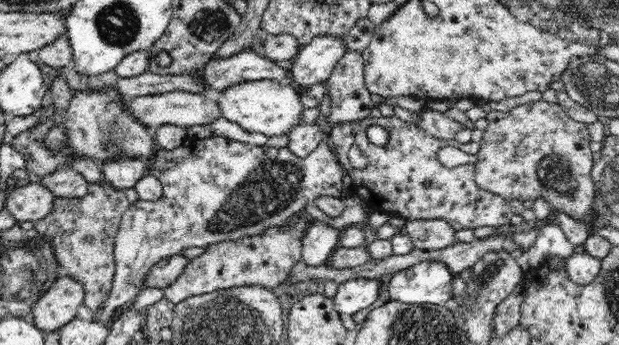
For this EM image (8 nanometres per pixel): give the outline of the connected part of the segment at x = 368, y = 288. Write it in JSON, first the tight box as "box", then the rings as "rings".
{"box":[333,279,381,316],"rings":[[[357,279],[339,284],[333,300],[339,313],[353,316],[371,307],[379,297],[381,297],[379,279]]]}

